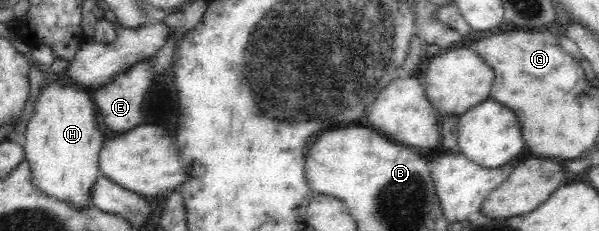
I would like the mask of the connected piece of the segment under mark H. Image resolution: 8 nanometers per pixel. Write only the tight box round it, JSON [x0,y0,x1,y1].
[20,82,107,210]

